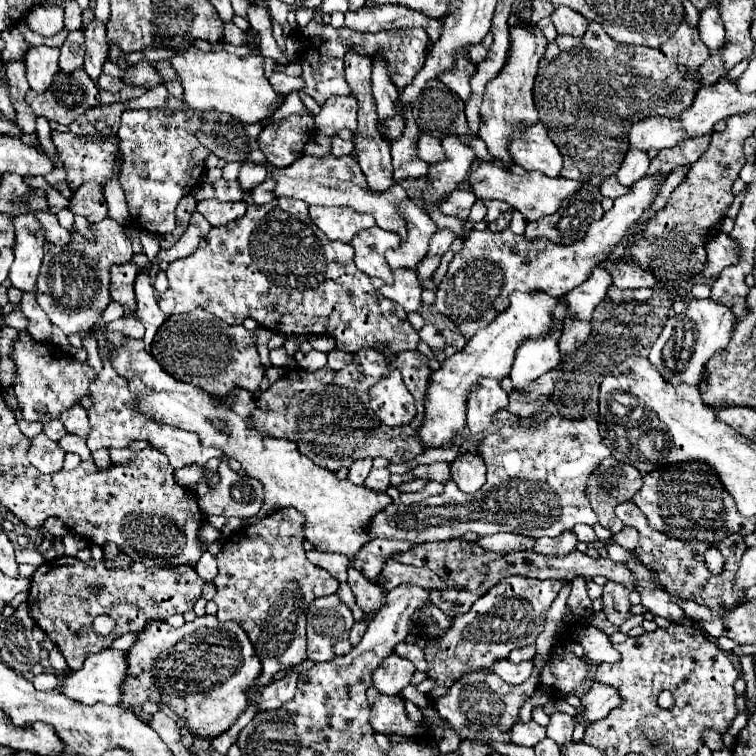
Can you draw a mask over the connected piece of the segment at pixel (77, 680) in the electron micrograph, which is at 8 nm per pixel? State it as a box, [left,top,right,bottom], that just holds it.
[56,650,126,704]

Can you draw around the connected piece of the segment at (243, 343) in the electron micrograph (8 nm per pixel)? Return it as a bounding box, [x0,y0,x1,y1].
[152,310,264,398]

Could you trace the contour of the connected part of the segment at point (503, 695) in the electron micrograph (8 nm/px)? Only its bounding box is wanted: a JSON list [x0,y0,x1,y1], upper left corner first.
[436,666,540,744]

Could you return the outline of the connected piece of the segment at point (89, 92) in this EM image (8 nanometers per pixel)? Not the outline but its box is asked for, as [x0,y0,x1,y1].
[26,68,100,124]

